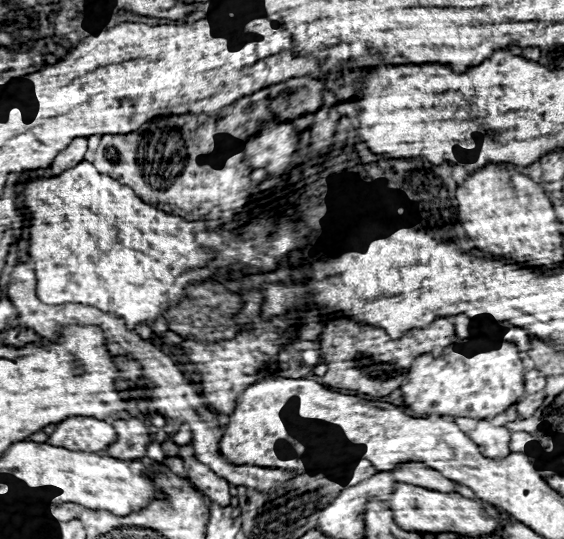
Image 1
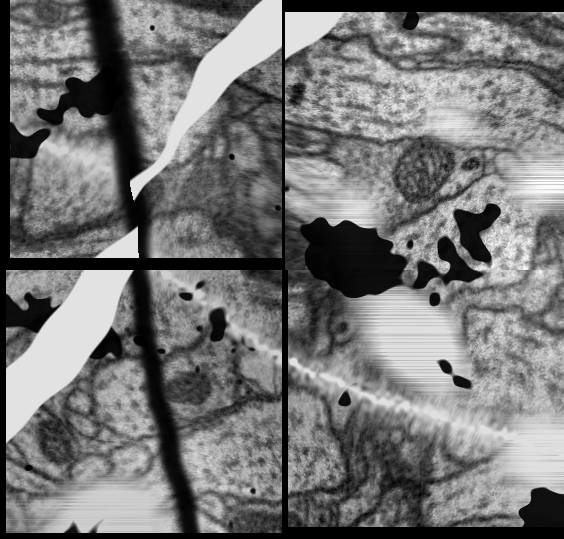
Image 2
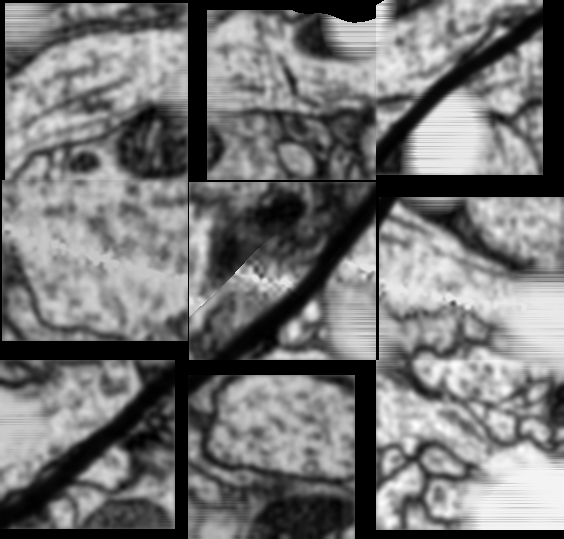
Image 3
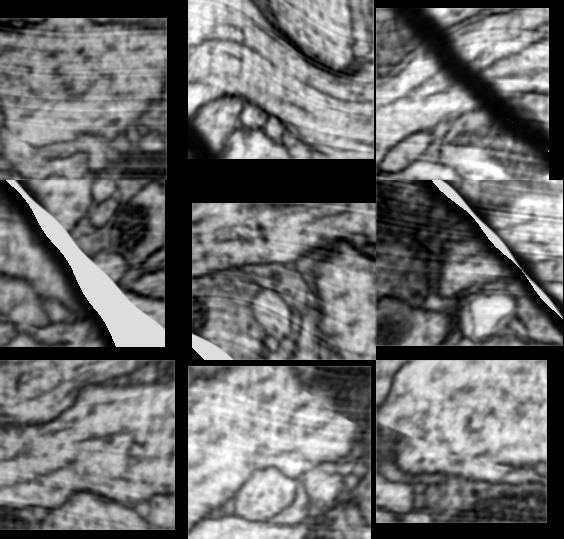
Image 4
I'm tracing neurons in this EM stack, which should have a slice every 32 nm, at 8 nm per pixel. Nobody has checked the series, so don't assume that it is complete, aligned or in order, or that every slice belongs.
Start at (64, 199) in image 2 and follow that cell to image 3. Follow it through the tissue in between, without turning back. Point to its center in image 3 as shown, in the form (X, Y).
(514, 205)

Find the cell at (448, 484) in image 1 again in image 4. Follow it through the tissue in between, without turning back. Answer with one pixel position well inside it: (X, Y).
(23, 309)

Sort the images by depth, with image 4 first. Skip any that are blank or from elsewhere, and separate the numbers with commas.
4, 2, 3, 1

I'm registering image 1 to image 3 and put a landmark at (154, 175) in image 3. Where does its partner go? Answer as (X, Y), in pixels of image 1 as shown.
(149, 187)

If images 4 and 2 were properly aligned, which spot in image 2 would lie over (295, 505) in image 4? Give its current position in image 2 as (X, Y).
(445, 460)

